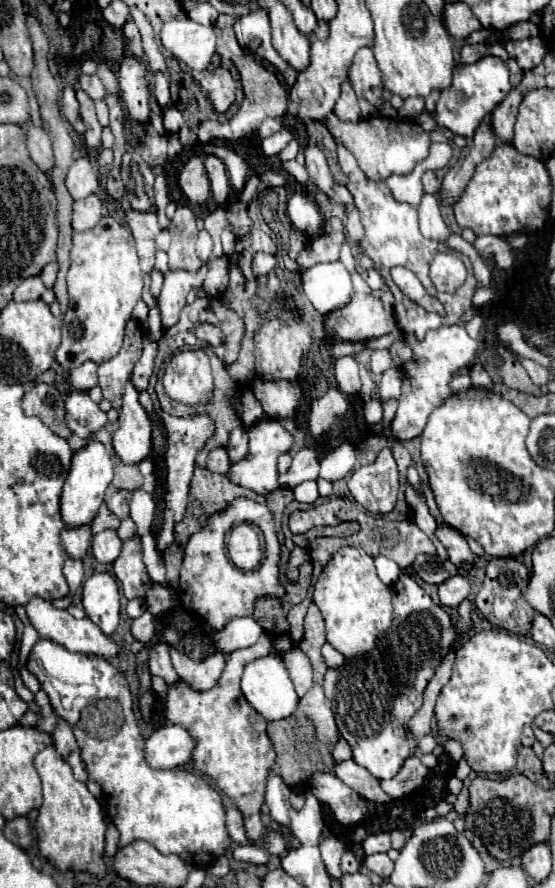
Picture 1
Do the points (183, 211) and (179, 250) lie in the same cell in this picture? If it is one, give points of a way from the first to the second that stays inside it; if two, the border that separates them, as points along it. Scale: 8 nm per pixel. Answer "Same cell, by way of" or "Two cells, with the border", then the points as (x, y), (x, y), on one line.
Same cell, by way of (187, 231)

